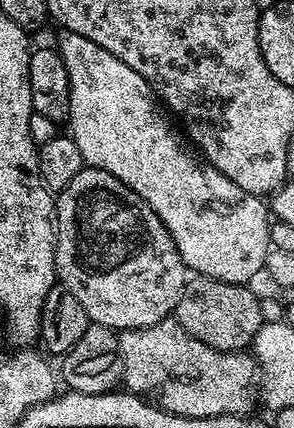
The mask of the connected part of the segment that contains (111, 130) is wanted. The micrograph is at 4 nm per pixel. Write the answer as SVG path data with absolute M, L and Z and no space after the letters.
M62 31L59 36L56 50L64 61L64 69L68 69L70 82L68 134L76 141L76 149L80 149L83 164L104 169L104 173L112 173L116 181L124 181L124 185L128 185L132 193L144 197L156 217L164 221L180 257L191 272L225 283L249 284L249 279L257 271L263 270L266 255L272 250L272 215L267 204L259 196L228 181L228 177L224 177L224 173L220 173L220 169L216 169L211 163L200 162L199 156L191 150L187 140L174 132L175 124L168 118L163 104L148 85L148 81L144 81L144 77L136 73L136 69L128 69L128 65L124 65L120 57L112 57L108 49L100 49L96 41L80 37L80 33Z

